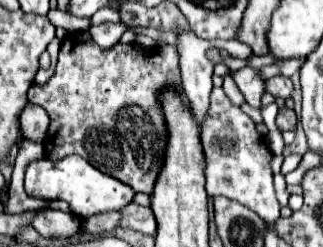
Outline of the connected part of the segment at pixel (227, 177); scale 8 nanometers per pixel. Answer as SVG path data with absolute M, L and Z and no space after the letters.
M222 88L212 90L210 110L206 114L206 122L202 122L202 146L206 156L208 196L226 196L230 200L238 200L266 222L274 222L280 216L280 204L276 200L270 170L272 152L258 134L256 124L240 110L240 106L234 106L228 100Z

